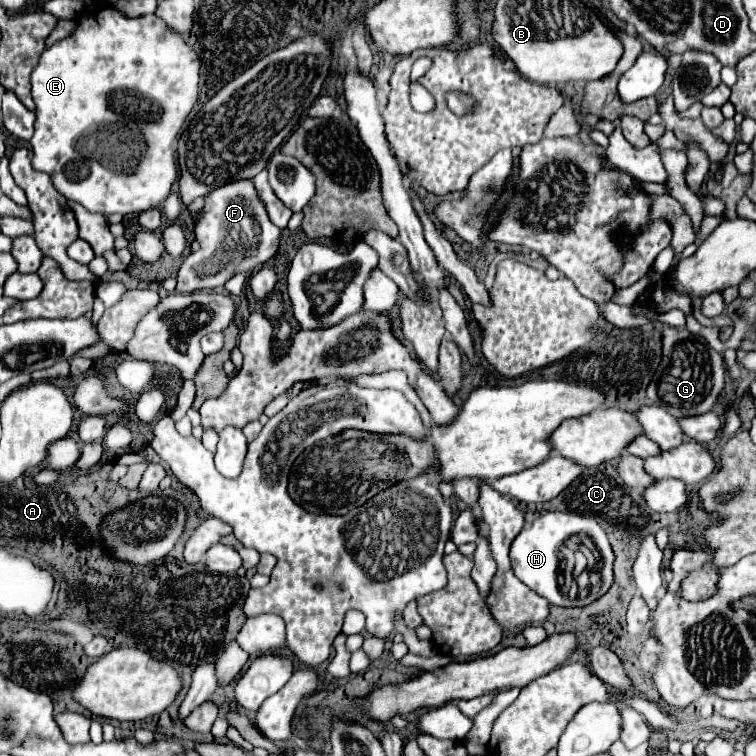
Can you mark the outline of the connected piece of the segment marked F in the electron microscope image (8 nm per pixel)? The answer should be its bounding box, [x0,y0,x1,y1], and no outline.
[177,181,281,293]

